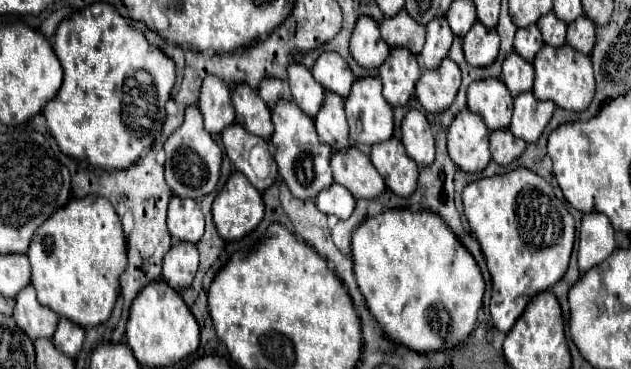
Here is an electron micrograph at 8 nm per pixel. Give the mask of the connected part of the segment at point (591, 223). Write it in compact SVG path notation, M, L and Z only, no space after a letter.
M597 211L585 213L579 231L579 271L589 271L615 249L615 229L609 219Z

